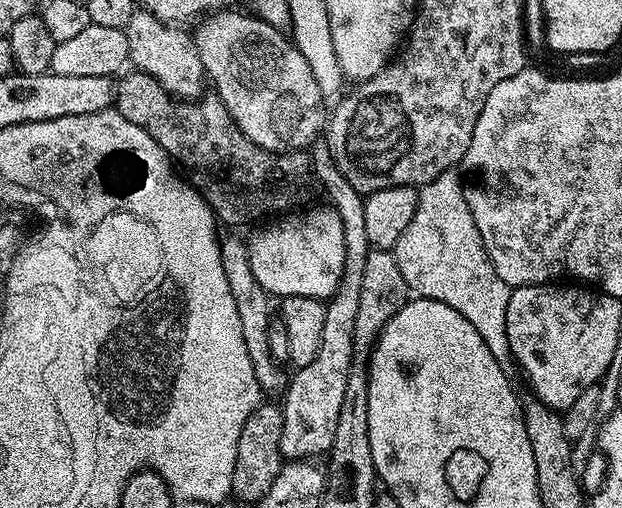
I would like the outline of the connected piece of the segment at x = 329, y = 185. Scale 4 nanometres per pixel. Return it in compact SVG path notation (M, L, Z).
M320 140L311 147L310 157L313 166L316 168L316 180L317 183L329 194L332 199L330 199L331 205L340 213L340 219L344 221L342 224L342 232L344 233L344 247L346 248L346 264L344 265L344 274L340 277L340 287L336 289L336 293L332 295L331 298L327 299L326 305L324 307L324 323L322 324L322 340L318 344L318 356L314 356L314 360L310 360L310 364L299 367L295 371L296 375L289 377L286 382L286 389L283 391L282 399L282 409L284 415L282 416L282 440L280 441L280 452L285 459L288 460L316 460L319 459L319 454L321 456L327 455L331 451L332 445L334 444L334 432L338 429L338 415L342 413L342 396L346 396L346 380L348 379L348 373L352 367L352 337L354 336L354 320L358 316L358 296L362 296L362 271L366 268L366 256L370 249L368 245L368 237L366 236L366 216L364 215L364 198L356 191L350 184L350 180L346 180L346 176L342 176L342 172L338 167L336 167L336 161L332 158L332 153L328 147L327 141Z

